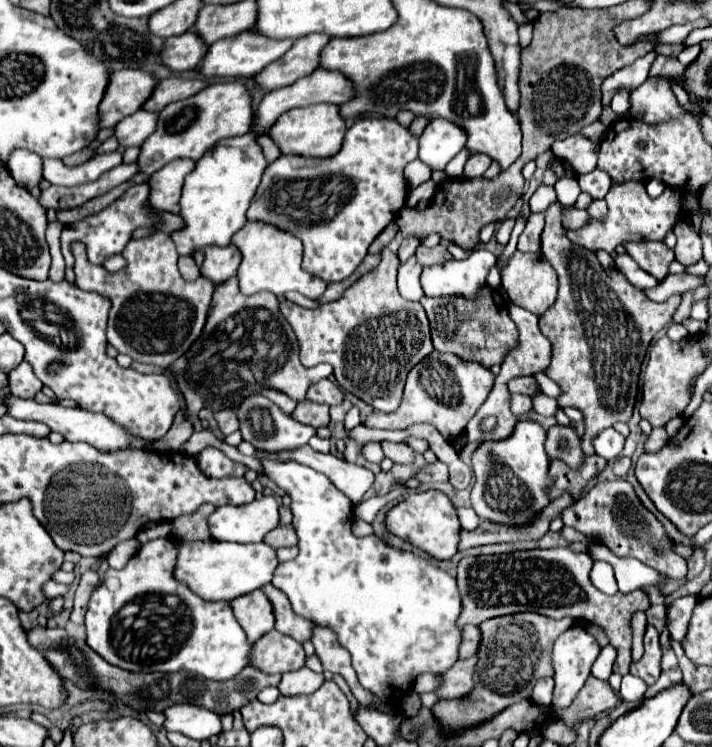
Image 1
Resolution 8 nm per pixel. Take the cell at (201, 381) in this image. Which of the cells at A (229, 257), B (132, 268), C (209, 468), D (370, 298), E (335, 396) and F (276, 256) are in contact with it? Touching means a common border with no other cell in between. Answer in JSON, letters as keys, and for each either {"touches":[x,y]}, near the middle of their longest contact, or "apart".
{"A":{"touches":[226,280]},"B":{"touches":[199,333]},"C":"apart","D":{"touches":[299,343]},"E":{"touches":[313,384]},"F":{"touches":[252,294]}}

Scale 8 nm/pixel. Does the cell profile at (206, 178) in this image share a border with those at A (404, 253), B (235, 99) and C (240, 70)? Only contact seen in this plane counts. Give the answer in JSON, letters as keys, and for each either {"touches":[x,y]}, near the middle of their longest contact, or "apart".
{"A":"apart","B":{"touches":[218,142]},"C":"apart"}

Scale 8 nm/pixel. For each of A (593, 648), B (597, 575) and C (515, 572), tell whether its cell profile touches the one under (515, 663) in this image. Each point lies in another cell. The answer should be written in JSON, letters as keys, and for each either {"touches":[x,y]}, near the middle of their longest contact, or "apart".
{"A":{"touches":[553,645]},"B":"apart","C":{"touches":[528,611]}}

